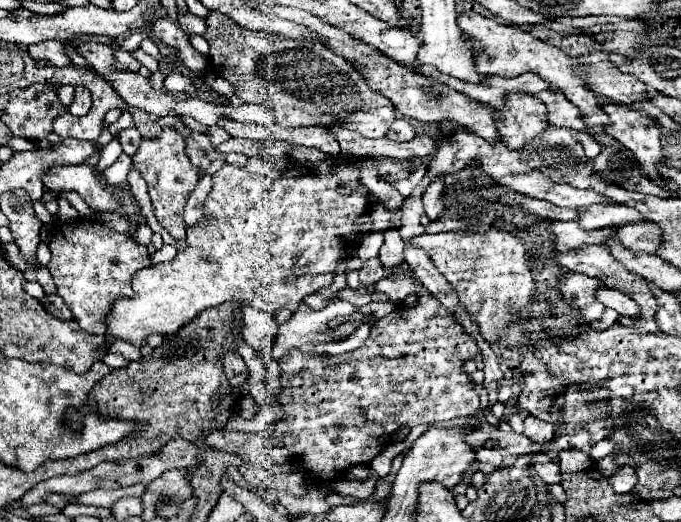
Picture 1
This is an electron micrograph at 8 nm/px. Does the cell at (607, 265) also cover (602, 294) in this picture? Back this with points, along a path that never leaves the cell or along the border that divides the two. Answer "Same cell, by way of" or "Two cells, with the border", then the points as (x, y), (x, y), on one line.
Two cells, with the border (603, 285), (622, 291), (633, 299), (634, 302), (637, 302), (638, 306), (641, 307), (641, 317)

